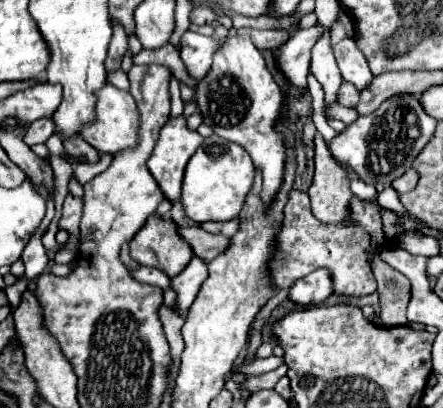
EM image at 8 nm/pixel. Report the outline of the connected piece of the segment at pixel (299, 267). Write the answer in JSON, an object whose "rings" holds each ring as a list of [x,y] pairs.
{"rings":[[[292,190],[290,198],[284,206],[284,222],[278,236],[278,246],[274,254],[274,262],[270,264],[274,284],[282,288],[290,288],[298,278],[306,274],[326,268],[332,276],[332,288],[340,296],[366,296],[376,292],[376,280],[368,262],[368,252],[376,246],[392,244],[392,238],[406,230],[418,230],[410,218],[400,218],[390,210],[378,206],[378,202],[362,202],[352,198],[352,220],[348,226],[330,226],[322,224],[310,212],[310,198],[304,192]]]}

